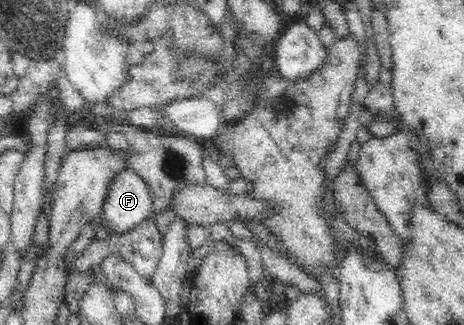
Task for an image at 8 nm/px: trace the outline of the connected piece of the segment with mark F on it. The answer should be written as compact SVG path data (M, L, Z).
M121 169L110 184L102 217L110 232L120 234L155 216L152 190L133 170Z

